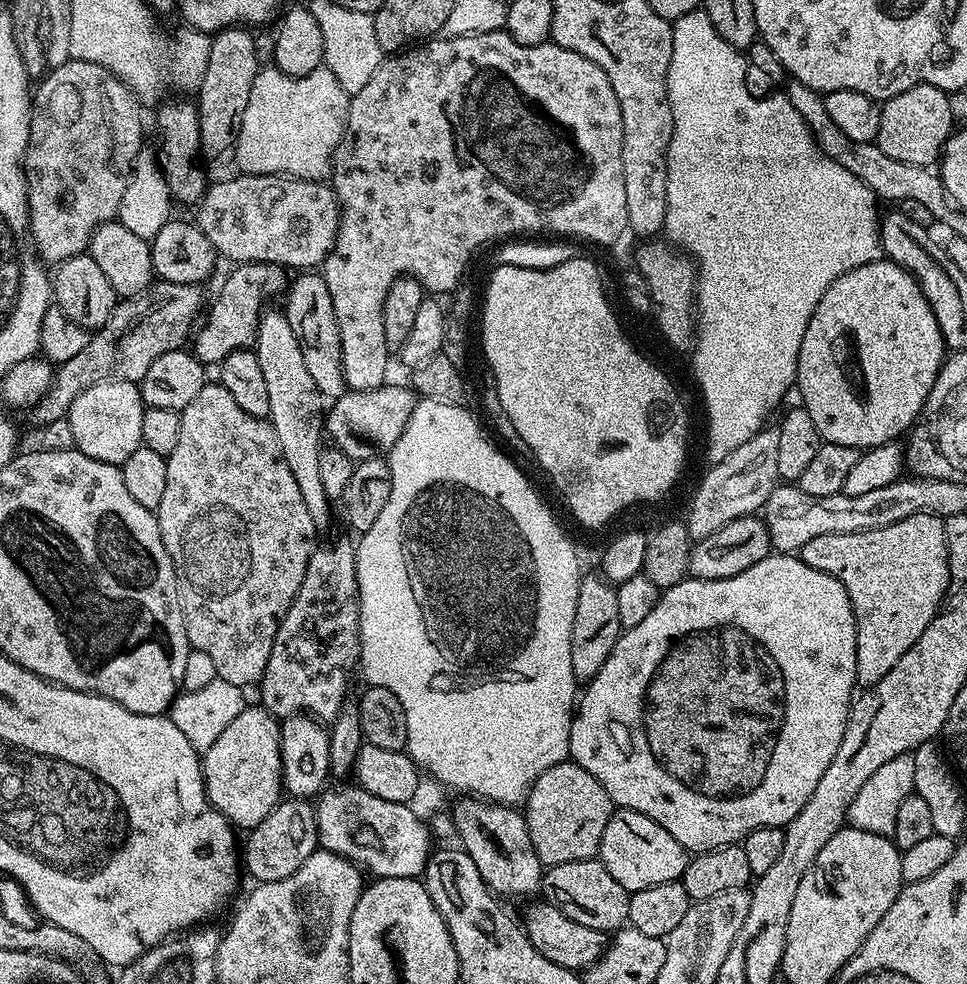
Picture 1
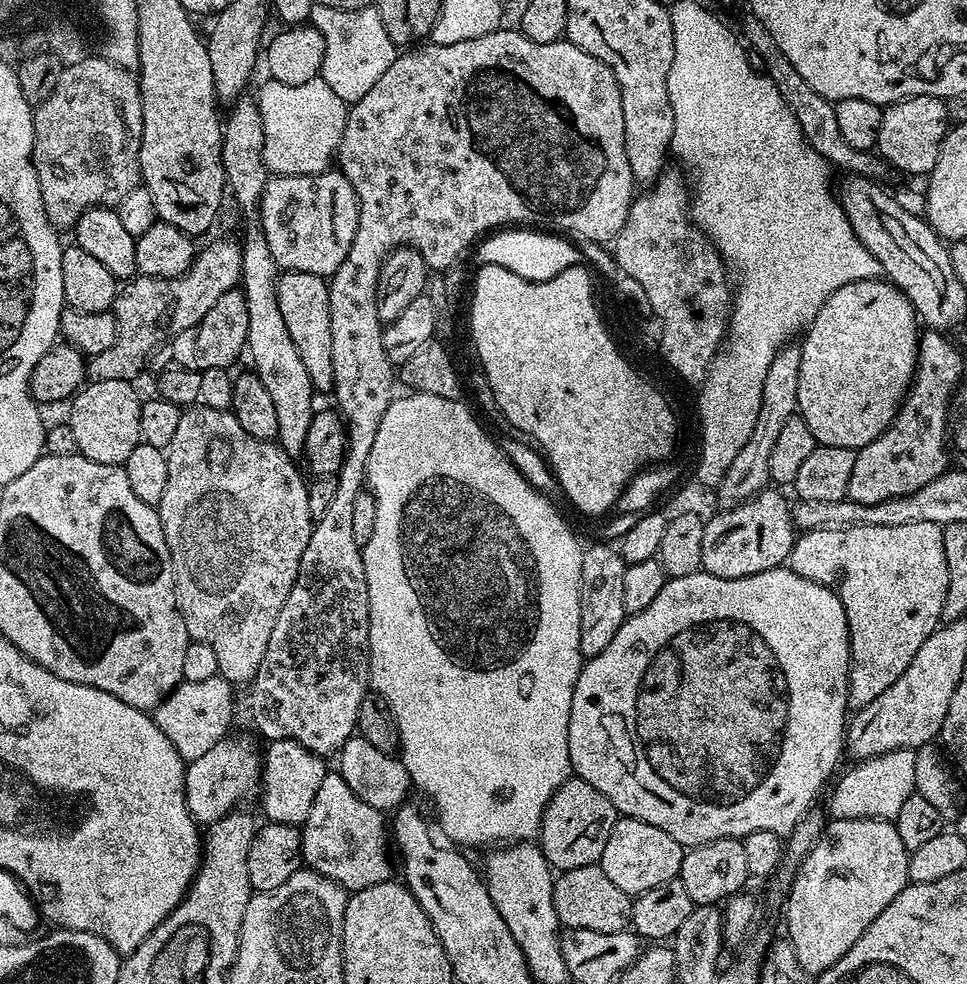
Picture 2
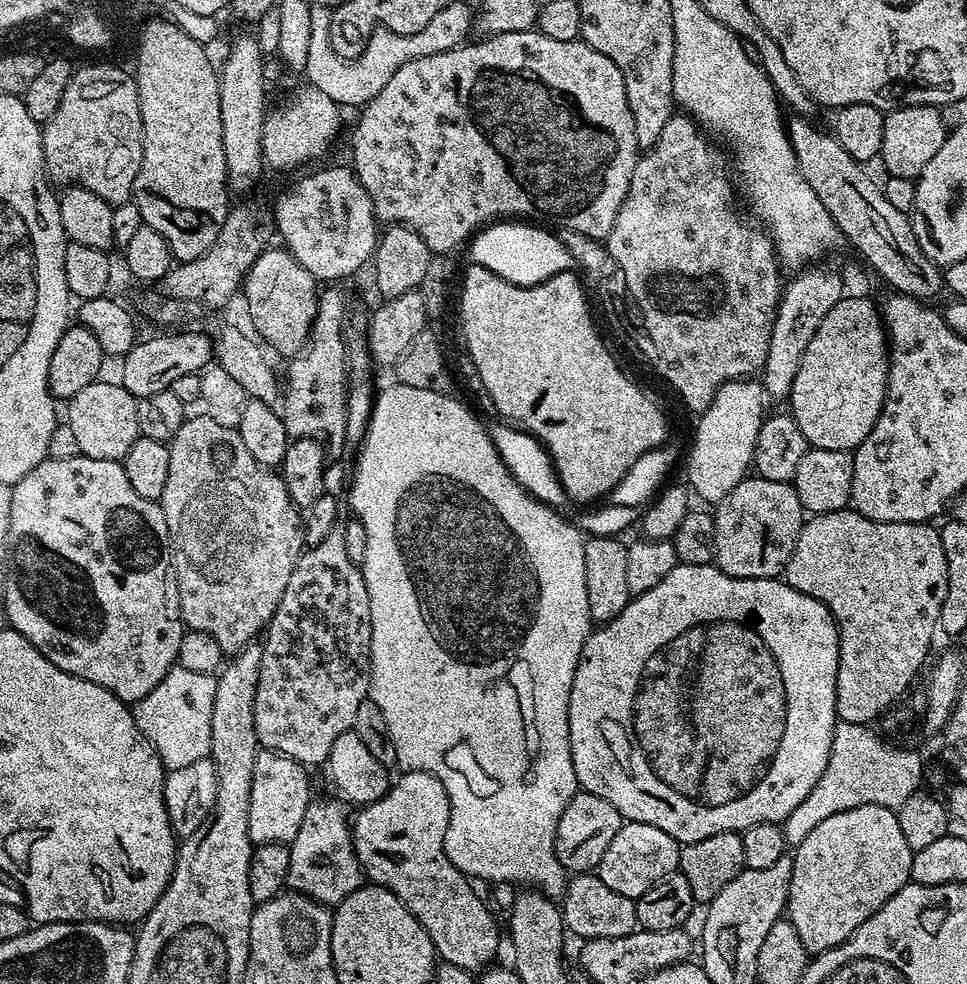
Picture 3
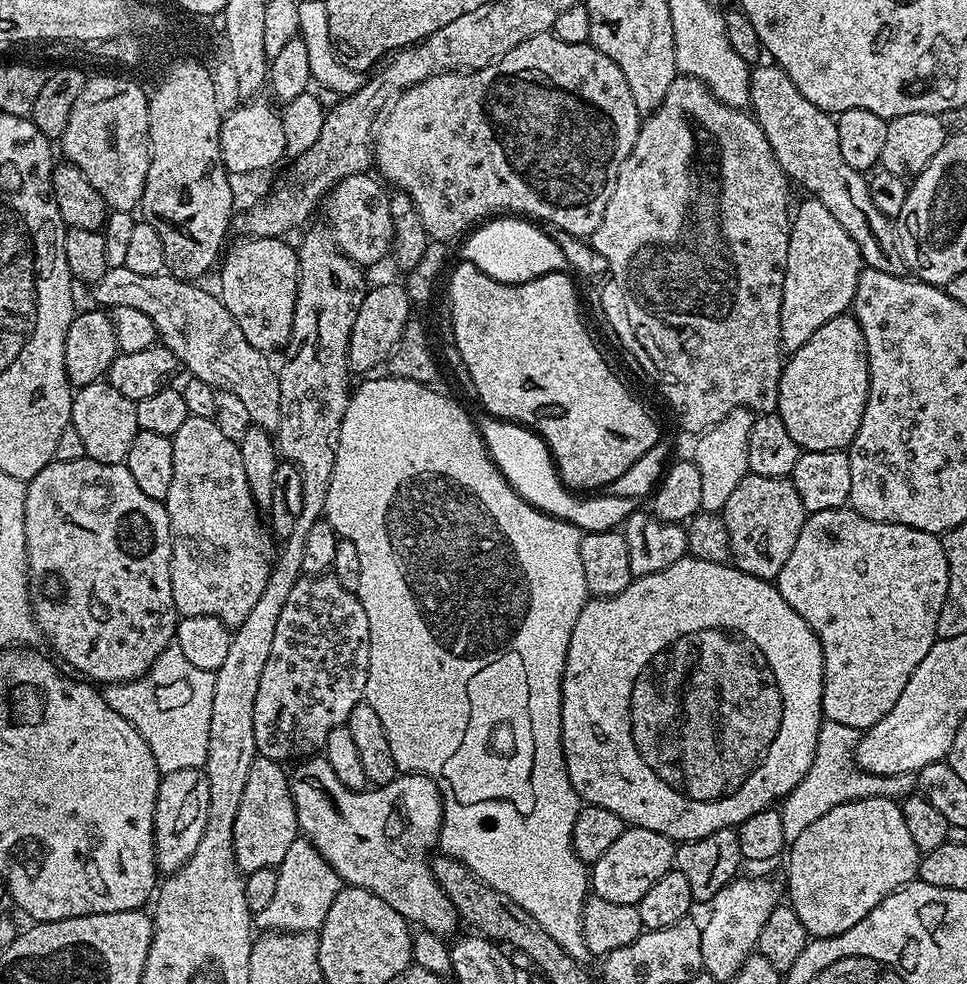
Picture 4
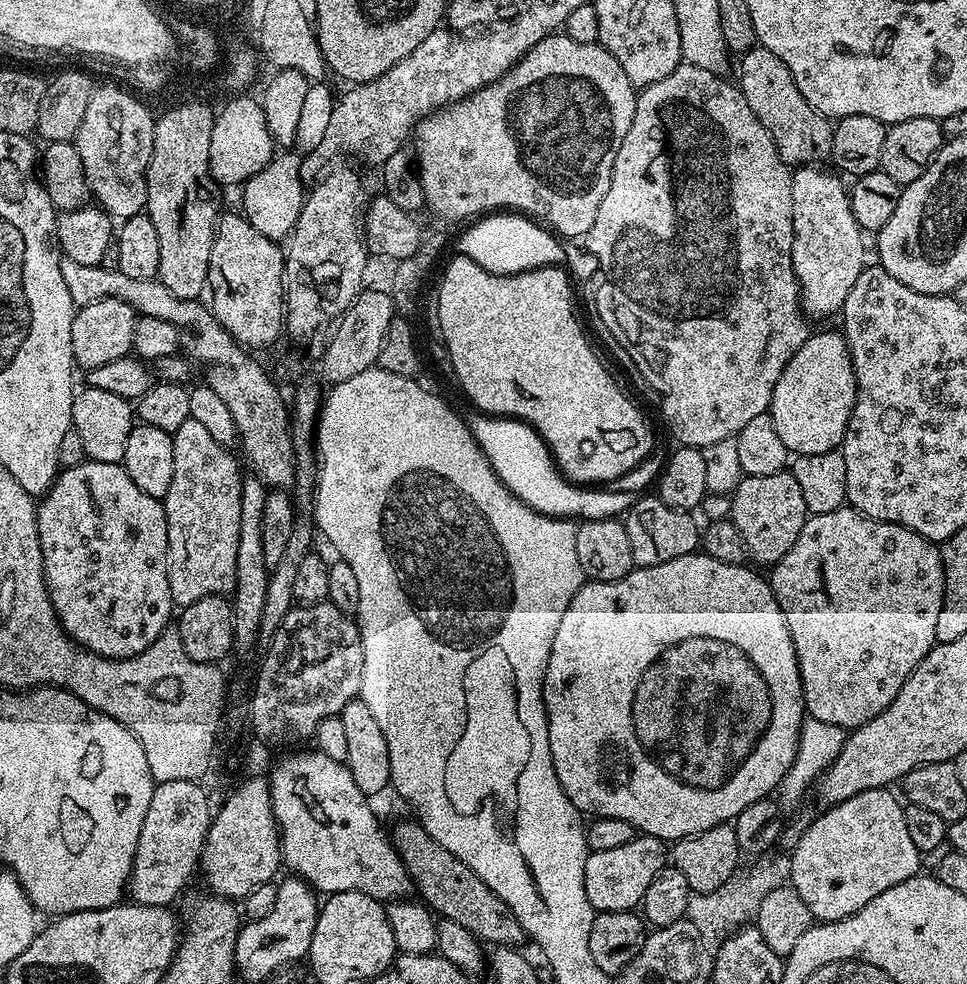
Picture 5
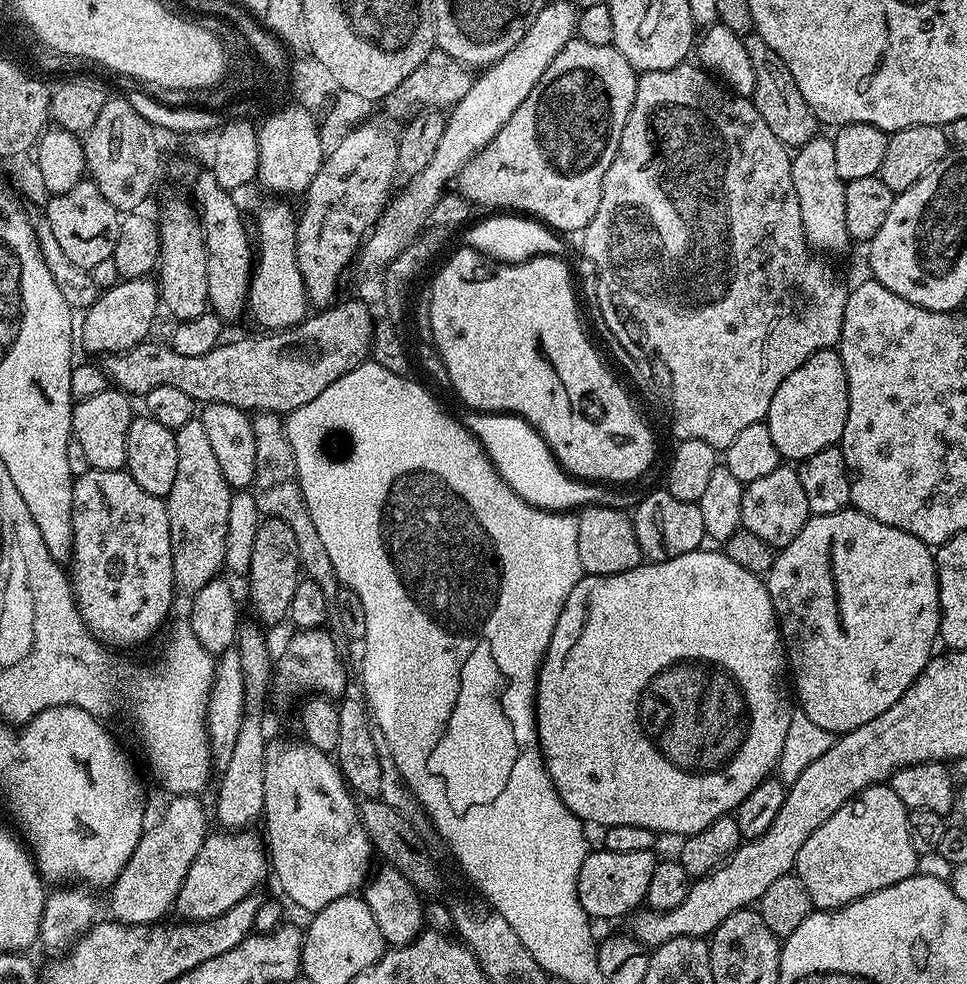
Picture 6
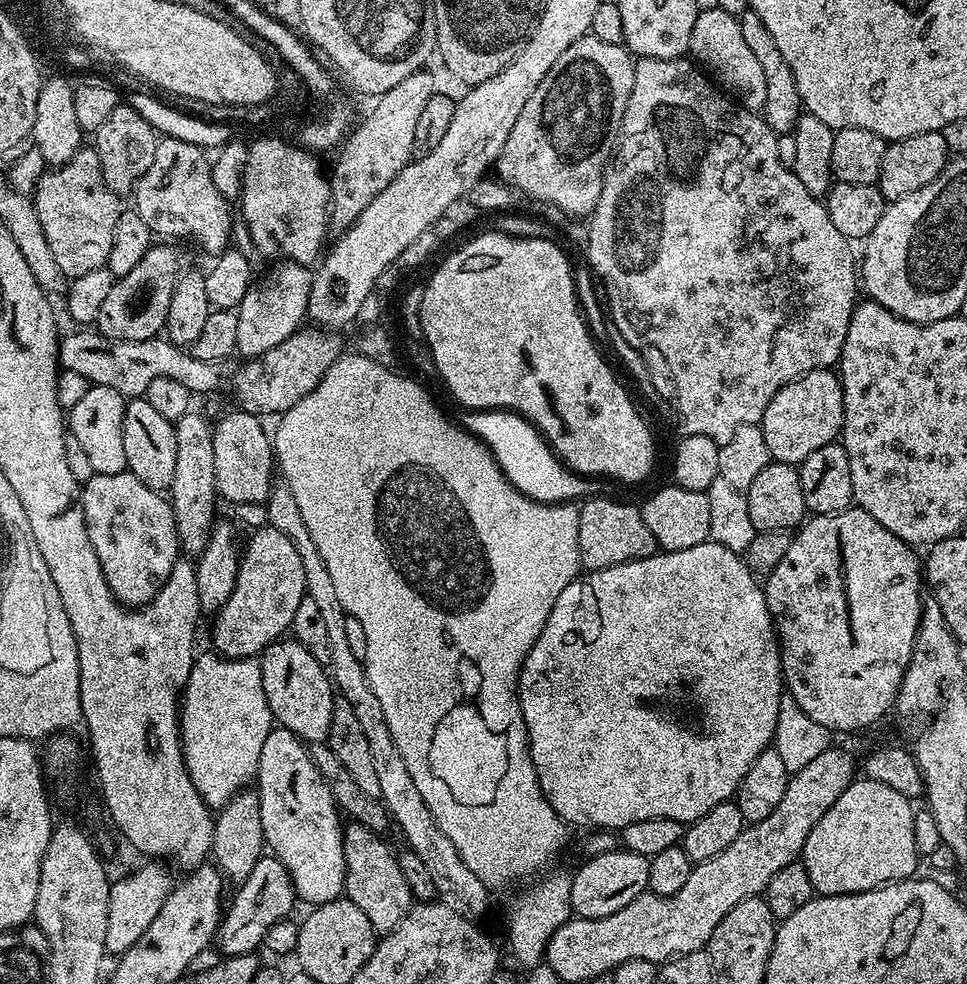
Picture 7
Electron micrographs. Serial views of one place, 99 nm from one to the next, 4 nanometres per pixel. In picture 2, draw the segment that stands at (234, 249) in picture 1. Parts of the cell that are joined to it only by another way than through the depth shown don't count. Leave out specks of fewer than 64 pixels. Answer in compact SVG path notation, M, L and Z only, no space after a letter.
M339 170L309 176L273 175L260 200L260 224L276 265L290 272L330 278L349 253L360 213L356 191Z

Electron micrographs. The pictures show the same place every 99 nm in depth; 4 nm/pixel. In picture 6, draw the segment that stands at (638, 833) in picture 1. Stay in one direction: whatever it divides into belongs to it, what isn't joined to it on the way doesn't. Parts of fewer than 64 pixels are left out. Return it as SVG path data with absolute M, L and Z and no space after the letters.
M634 850L634 854L589 851L586 862L582 862L582 870L578 870L578 902L582 902L582 910L586 910L593 921L616 920L635 913L644 904L656 863L657 857L652 852L642 850Z

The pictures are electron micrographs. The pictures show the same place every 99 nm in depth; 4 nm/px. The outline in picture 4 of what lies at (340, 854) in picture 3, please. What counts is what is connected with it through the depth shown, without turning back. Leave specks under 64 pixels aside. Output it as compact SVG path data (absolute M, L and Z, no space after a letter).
M298 836L286 850L282 862L277 865L278 887L274 899L266 906L266 910L255 913L254 924L260 930L286 932L316 932L326 922L326 914L330 906L334 906L334 898L340 893L342 881L340 875L317 852L308 840Z

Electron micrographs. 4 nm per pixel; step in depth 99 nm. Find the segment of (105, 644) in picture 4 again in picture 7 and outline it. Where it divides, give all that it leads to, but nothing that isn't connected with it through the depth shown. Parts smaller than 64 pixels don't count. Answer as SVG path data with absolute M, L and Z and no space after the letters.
M130 471L122 474L93 475L83 481L80 501L84 507L84 525L92 543L94 554L102 568L102 574L117 600L121 604L137 610L143 609L162 590L170 570L181 555L180 539L176 533L176 519L172 505L161 493L150 490Z

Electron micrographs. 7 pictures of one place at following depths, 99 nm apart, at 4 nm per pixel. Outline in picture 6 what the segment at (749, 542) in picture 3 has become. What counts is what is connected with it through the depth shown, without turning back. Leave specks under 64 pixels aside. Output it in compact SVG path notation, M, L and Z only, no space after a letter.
M795 467L776 468L774 474L766 474L766 478L757 478L755 482L743 485L743 490L740 520L743 528L750 530L750 534L758 534L758 538L774 550L785 548L798 538L798 530L806 526L810 513L806 490L802 490L800 473Z

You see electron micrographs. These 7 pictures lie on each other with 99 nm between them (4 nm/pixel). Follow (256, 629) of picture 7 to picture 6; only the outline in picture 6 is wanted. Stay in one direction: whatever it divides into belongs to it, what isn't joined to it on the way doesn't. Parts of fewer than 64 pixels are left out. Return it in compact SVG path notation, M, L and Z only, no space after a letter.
M264 518L256 528L256 537L252 540L252 557L248 560L248 604L261 625L276 624L283 621L290 610L290 602L294 598L294 590L301 582L301 566L298 558L298 542L294 542L294 533L286 522Z

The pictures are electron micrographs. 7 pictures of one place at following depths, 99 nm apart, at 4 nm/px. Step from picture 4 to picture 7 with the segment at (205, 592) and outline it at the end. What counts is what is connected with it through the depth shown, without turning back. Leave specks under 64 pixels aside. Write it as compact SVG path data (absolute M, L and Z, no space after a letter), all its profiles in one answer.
M199 410L182 414L174 422L178 442L178 459L174 465L174 482L170 489L172 513L176 519L176 533L181 549L188 554L198 554L206 546L208 536L217 523L218 493L214 478L214 438L212 424Z

